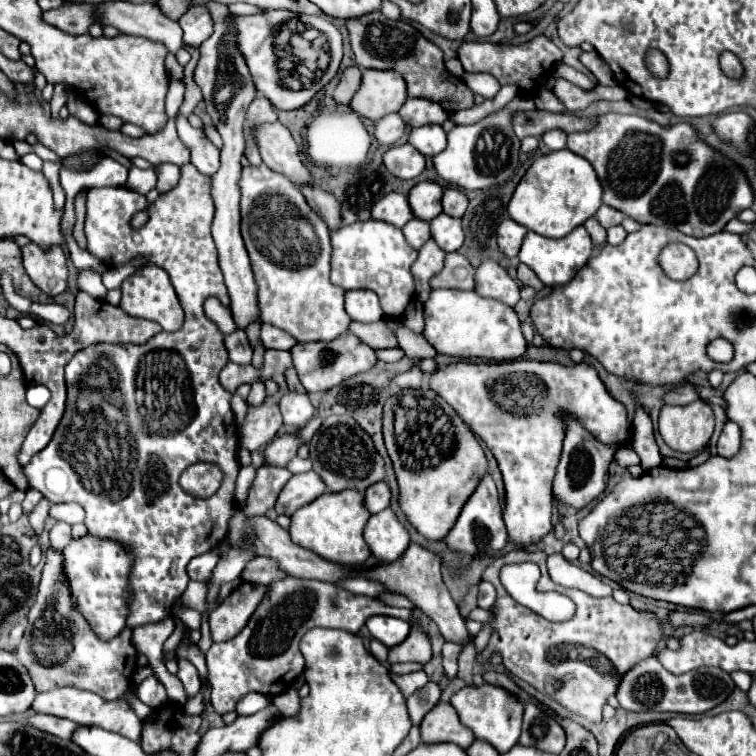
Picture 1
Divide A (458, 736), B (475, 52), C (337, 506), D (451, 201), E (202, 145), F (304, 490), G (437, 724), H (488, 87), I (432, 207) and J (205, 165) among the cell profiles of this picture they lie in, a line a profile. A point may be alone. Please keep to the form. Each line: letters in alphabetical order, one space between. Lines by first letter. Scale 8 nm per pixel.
A G
B
C
D
E J
F
H
I

